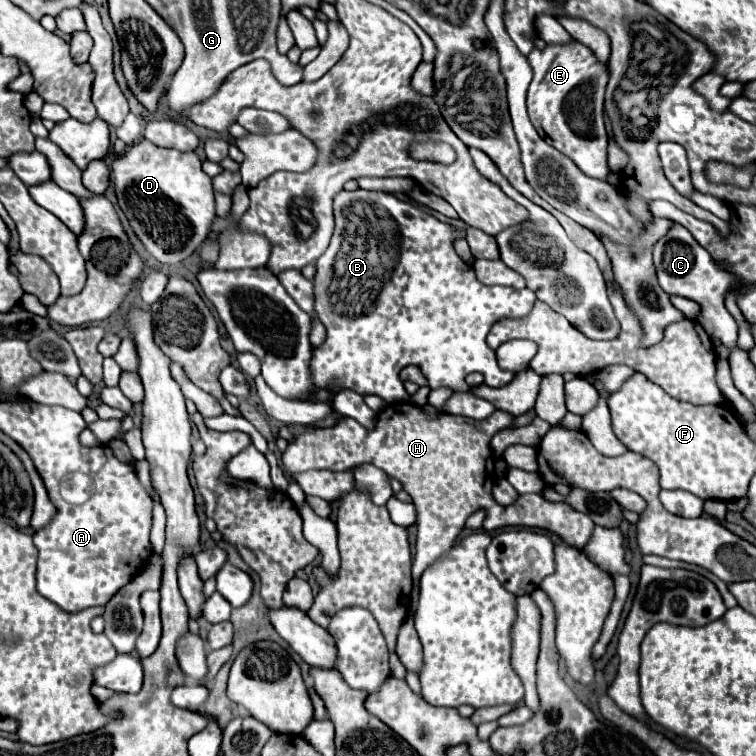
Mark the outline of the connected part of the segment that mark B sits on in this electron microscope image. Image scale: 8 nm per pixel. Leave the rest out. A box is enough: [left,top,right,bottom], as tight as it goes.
[310,190,536,404]

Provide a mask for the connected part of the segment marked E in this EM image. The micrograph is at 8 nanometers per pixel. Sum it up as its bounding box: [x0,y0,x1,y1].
[528,40,610,180]

